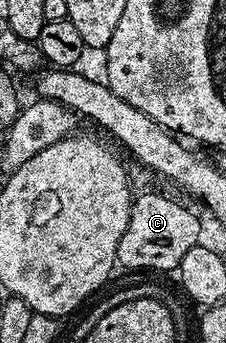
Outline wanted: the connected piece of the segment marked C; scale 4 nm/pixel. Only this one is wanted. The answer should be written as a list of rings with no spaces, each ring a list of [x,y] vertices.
[[[144,192],[135,197],[130,210],[130,222],[122,234],[122,242],[118,242],[117,261],[128,268],[141,268],[144,272],[168,272],[179,269],[182,254],[190,250],[201,239],[200,220],[188,208],[183,208],[176,200],[163,196],[160,192]]]

